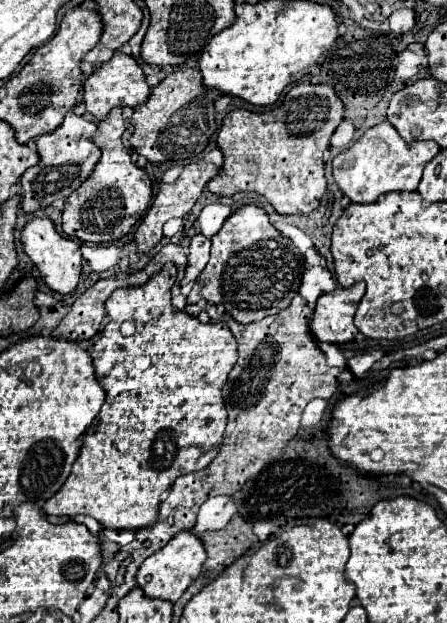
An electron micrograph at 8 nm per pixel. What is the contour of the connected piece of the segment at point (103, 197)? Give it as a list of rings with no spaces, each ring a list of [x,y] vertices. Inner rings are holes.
[[[115,107],[107,119],[99,123],[99,129],[93,137],[93,141],[101,147],[103,155],[99,163],[95,165],[93,173],[81,187],[69,195],[65,201],[63,209],[63,231],[71,239],[81,239],[89,243],[107,243],[107,241],[117,241],[123,235],[129,233],[129,229],[143,217],[143,213],[149,207],[153,189],[149,175],[139,169],[131,153],[123,145],[123,133],[125,133],[125,119],[123,119],[123,109]]]

